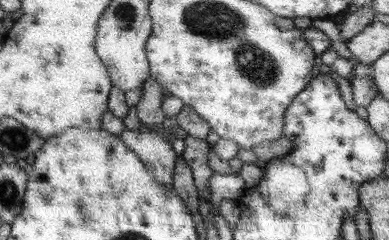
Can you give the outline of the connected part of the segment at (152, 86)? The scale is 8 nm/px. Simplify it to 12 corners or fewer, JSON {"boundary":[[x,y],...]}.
{"boundary":[[147,79],[136,105],[141,123],[161,128],[163,87]]}

